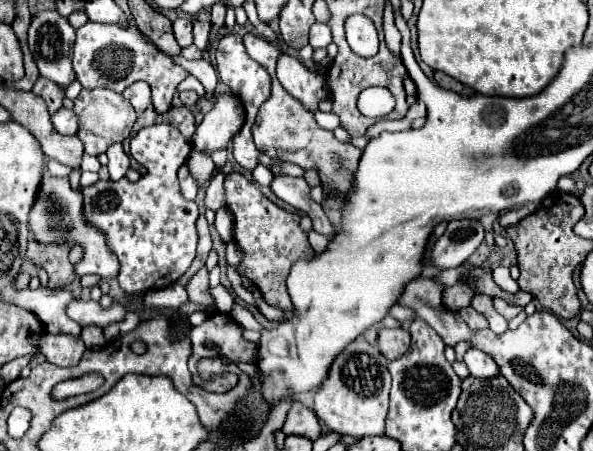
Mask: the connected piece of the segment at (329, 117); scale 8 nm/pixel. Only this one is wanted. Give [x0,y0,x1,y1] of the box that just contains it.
[315,111,340,131]

